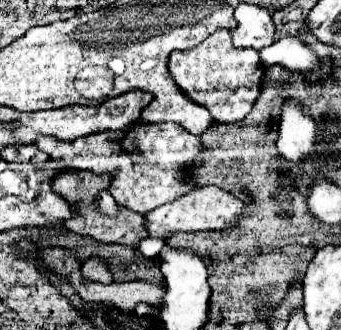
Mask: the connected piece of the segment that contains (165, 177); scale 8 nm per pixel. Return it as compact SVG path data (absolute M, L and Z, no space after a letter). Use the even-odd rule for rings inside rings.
M136 123L120 131L92 133L74 141L38 135L34 143L64 169L84 169L110 177L110 193L118 205L140 215L186 195L198 185L192 183L192 161L206 151L200 137L190 135L178 123Z

